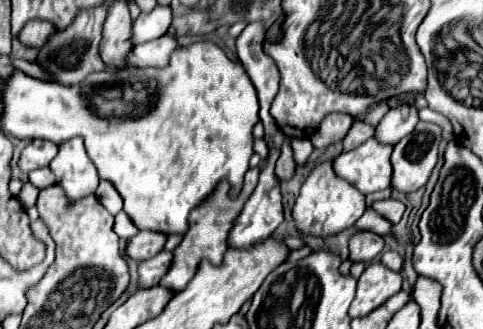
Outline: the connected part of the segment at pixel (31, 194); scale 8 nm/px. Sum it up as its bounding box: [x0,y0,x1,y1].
[17,182,39,209]

